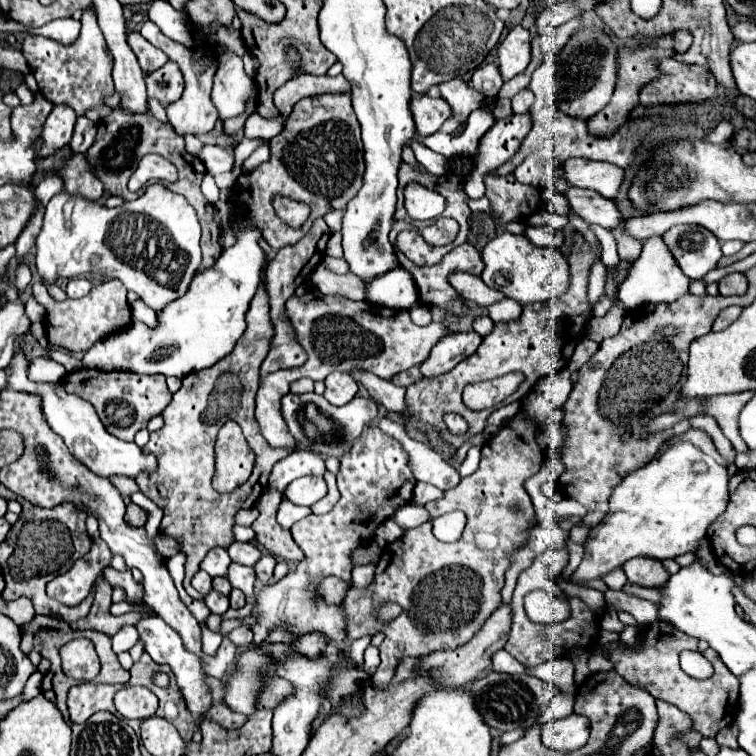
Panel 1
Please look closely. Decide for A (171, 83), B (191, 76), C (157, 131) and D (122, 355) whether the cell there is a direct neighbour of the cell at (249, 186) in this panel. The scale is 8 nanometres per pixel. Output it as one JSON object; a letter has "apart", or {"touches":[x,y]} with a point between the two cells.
{"A":"apart","B":"apart","C":"apart","D":{"touches":[244,218]}}

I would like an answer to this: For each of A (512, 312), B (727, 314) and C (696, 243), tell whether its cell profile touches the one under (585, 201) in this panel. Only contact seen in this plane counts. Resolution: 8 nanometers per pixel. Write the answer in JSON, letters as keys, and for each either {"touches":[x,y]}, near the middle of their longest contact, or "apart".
{"A":"apart","B":"apart","C":"apart"}

